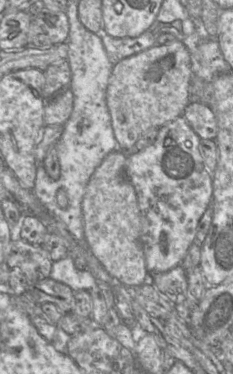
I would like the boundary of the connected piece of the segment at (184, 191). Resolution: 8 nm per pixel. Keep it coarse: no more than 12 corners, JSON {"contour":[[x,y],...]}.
{"contour":[[183,116],[129,156],[149,274],[180,265],[213,200]]}

